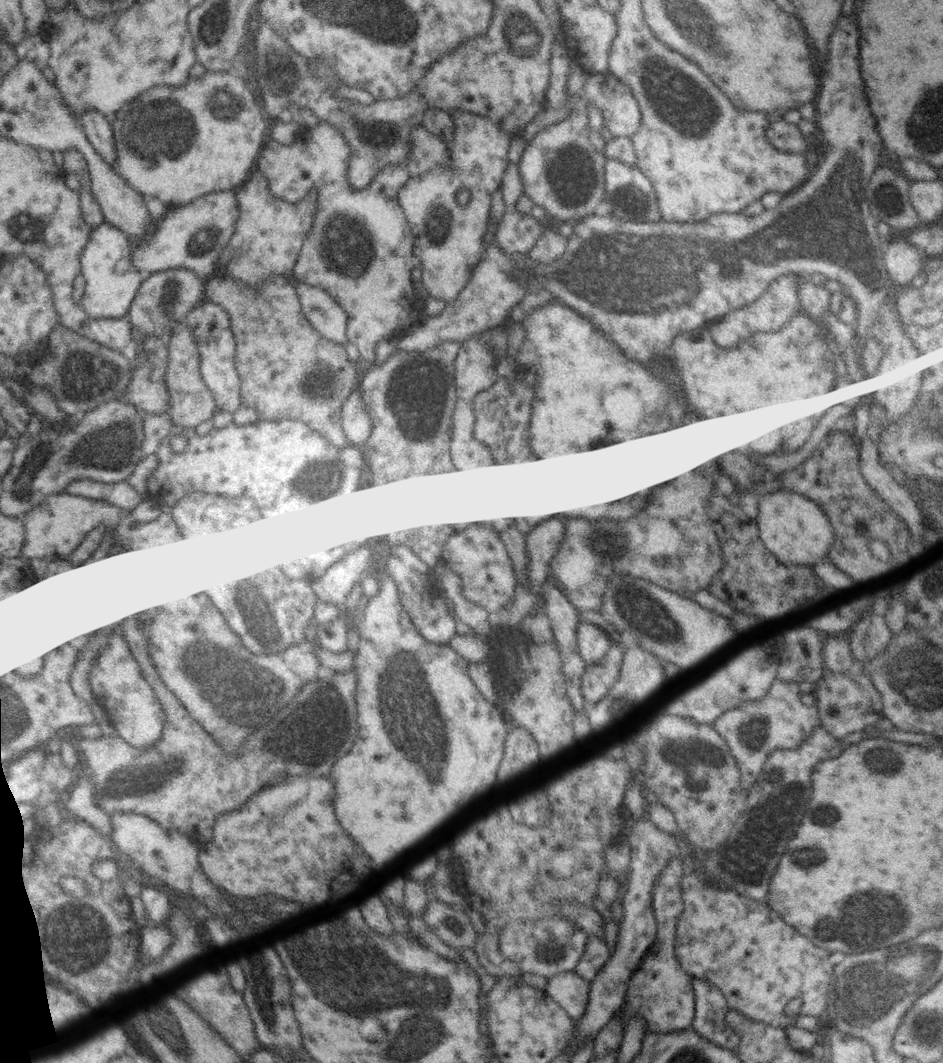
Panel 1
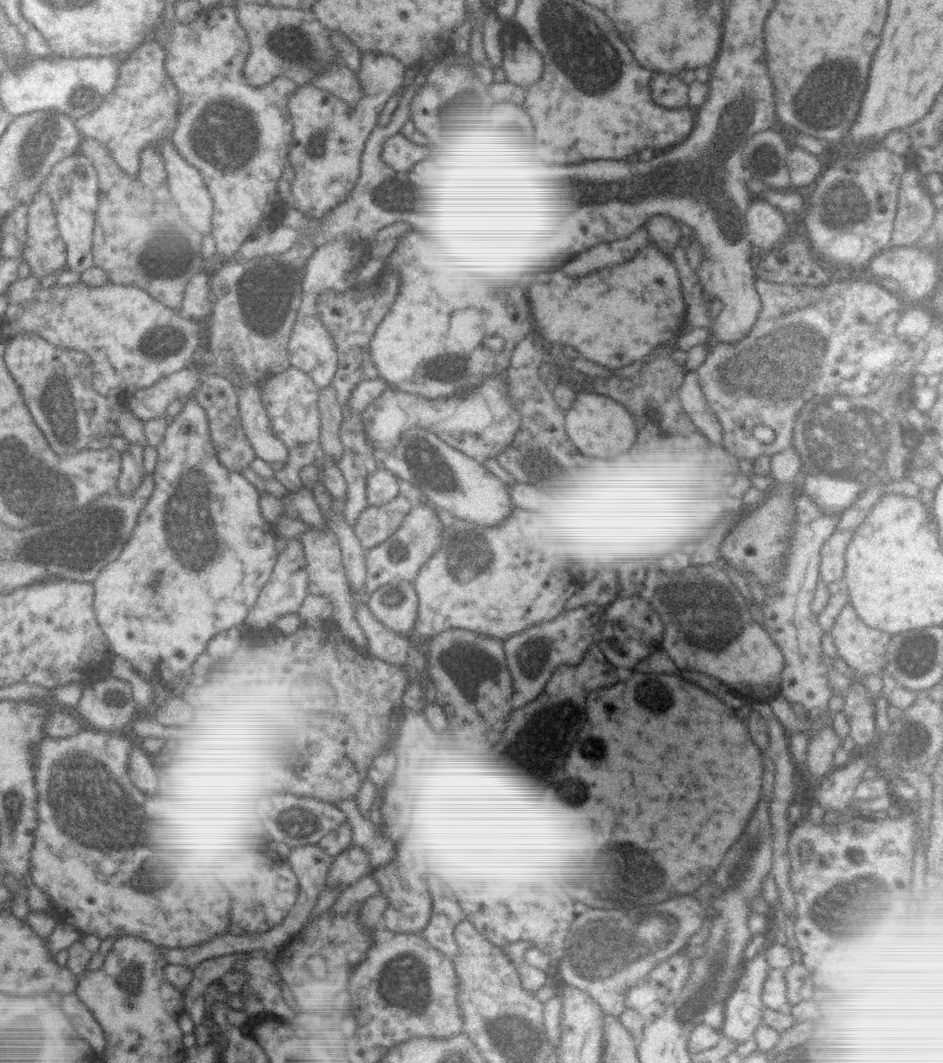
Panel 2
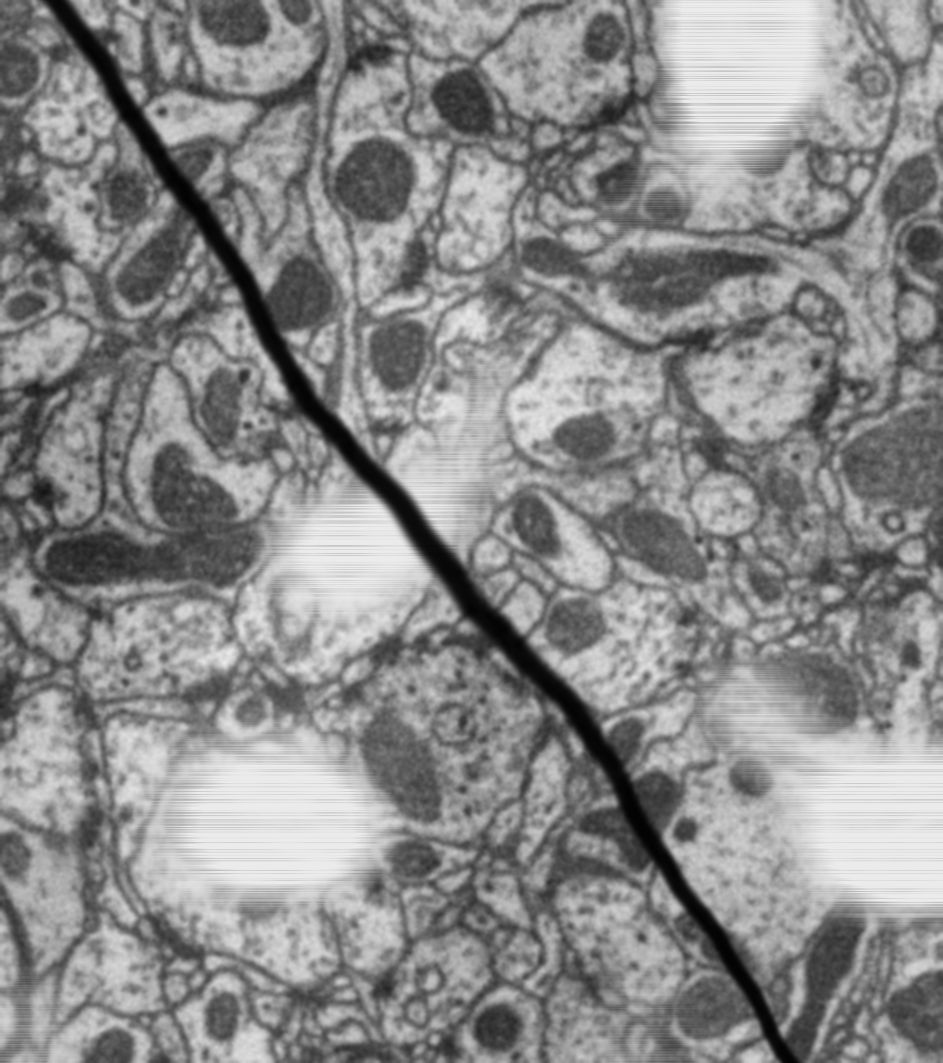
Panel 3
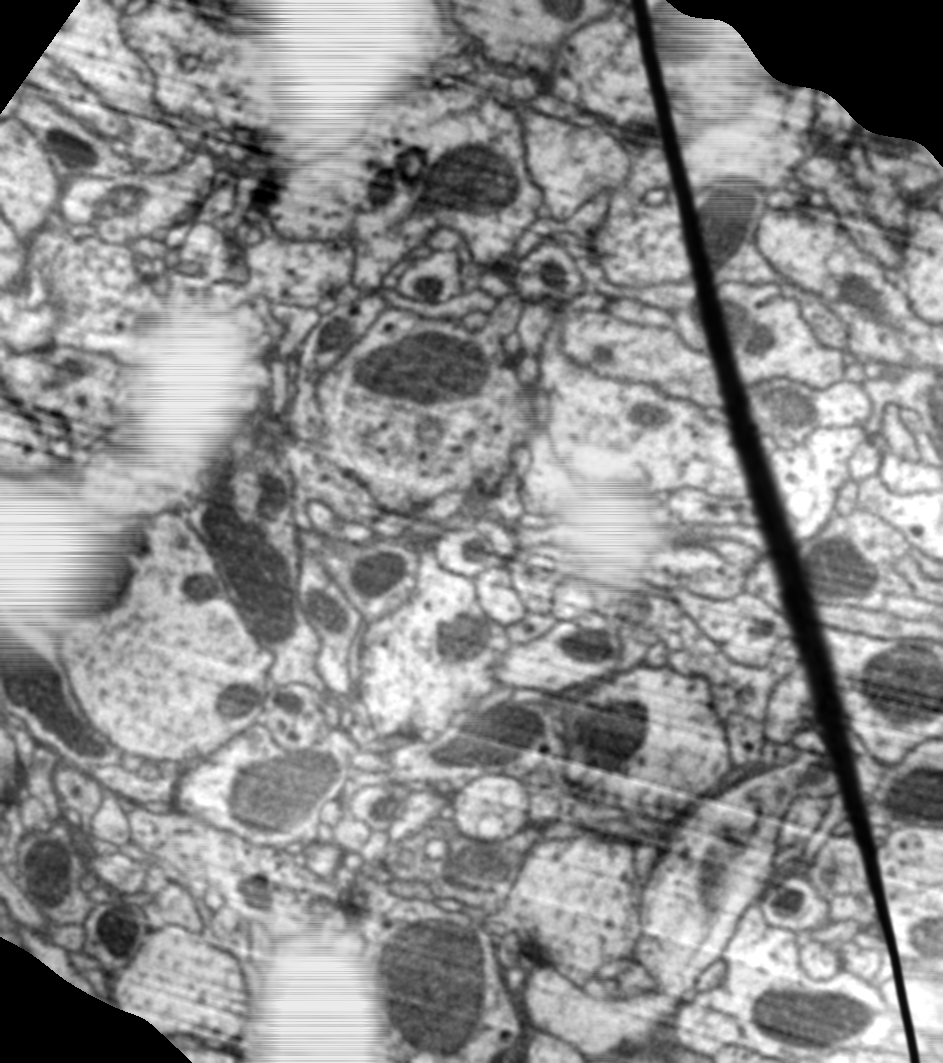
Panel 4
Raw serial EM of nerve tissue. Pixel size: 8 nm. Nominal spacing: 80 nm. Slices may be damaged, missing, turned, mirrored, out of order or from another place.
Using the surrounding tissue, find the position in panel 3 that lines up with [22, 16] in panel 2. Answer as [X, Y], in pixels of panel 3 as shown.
[178, 52]

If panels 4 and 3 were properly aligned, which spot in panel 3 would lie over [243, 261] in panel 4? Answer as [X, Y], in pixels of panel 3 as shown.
[388, 981]

